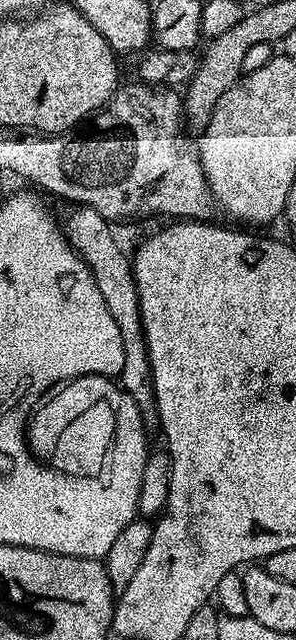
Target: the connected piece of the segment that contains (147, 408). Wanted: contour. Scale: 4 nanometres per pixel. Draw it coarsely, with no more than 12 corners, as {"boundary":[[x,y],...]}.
{"boundary":[[88,206],[62,222],[122,341],[121,389],[158,426],[133,261]]}

